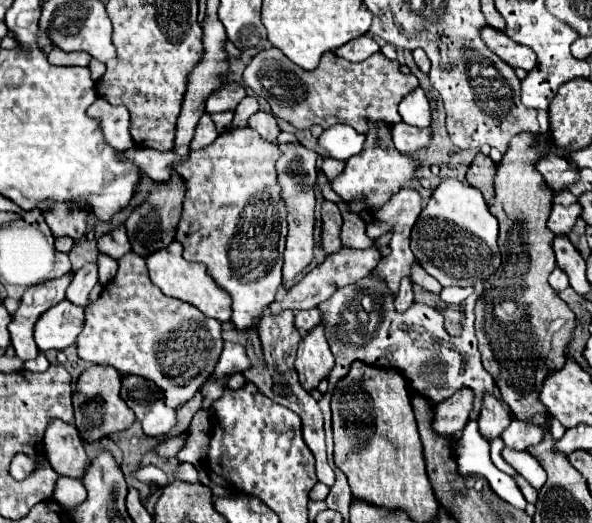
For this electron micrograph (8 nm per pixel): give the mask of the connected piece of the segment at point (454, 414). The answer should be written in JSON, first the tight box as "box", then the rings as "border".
{"box":[433,388,475,438],"border":[[[469,388],[457,390],[451,398],[443,400],[441,404],[435,406],[433,428],[439,430],[439,434],[443,434],[443,436],[457,438],[469,420],[469,414],[473,410],[473,400],[475,400],[473,390],[469,390]]]}

